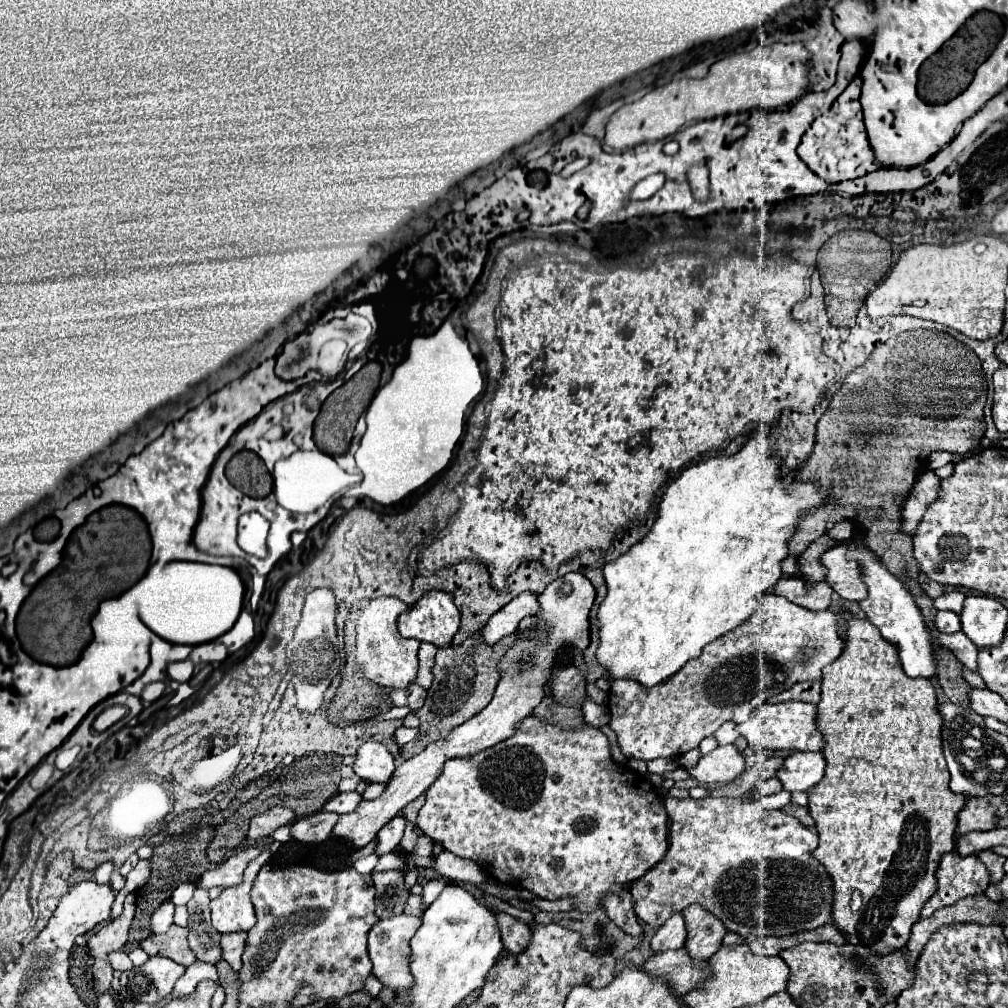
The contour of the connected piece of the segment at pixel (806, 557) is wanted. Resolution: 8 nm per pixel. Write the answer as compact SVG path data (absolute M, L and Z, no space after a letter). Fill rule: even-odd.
M824 533L822 537L818 537L800 557L798 557L798 571L802 575L802 579L806 579L806 585L810 583L820 583L826 579L826 567L822 567L820 557L824 555L824 551L830 549L830 543L826 539L828 535Z

